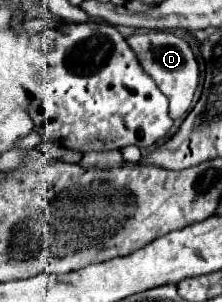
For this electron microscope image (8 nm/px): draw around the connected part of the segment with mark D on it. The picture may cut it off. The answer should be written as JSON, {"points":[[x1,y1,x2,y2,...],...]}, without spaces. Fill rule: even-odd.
{"points":[[164,30,136,32,136,34,128,36,126,42,136,52,138,62,144,68,144,72,152,74,160,92,170,100,170,118,176,120,176,118,184,116,192,104,194,92,198,88,198,78,200,78,198,62,196,62,196,56,194,56,190,44,184,38,178,38,172,32,164,32]]}

